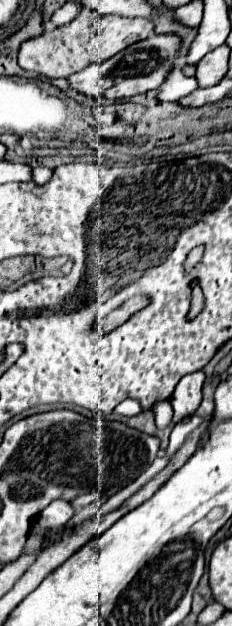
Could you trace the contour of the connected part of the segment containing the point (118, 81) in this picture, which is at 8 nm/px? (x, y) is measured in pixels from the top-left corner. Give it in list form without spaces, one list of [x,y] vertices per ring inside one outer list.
[[[152,34],[152,38],[144,42],[136,42],[136,46],[128,46],[128,50],[122,50],[110,60],[92,64],[82,72],[68,76],[68,84],[74,92],[90,96],[94,100],[98,96],[108,100],[120,100],[120,98],[144,94],[148,90],[156,90],[160,88],[160,82],[164,82],[164,74],[168,74],[168,70],[172,68],[178,46],[180,46],[180,38],[176,34]]]

